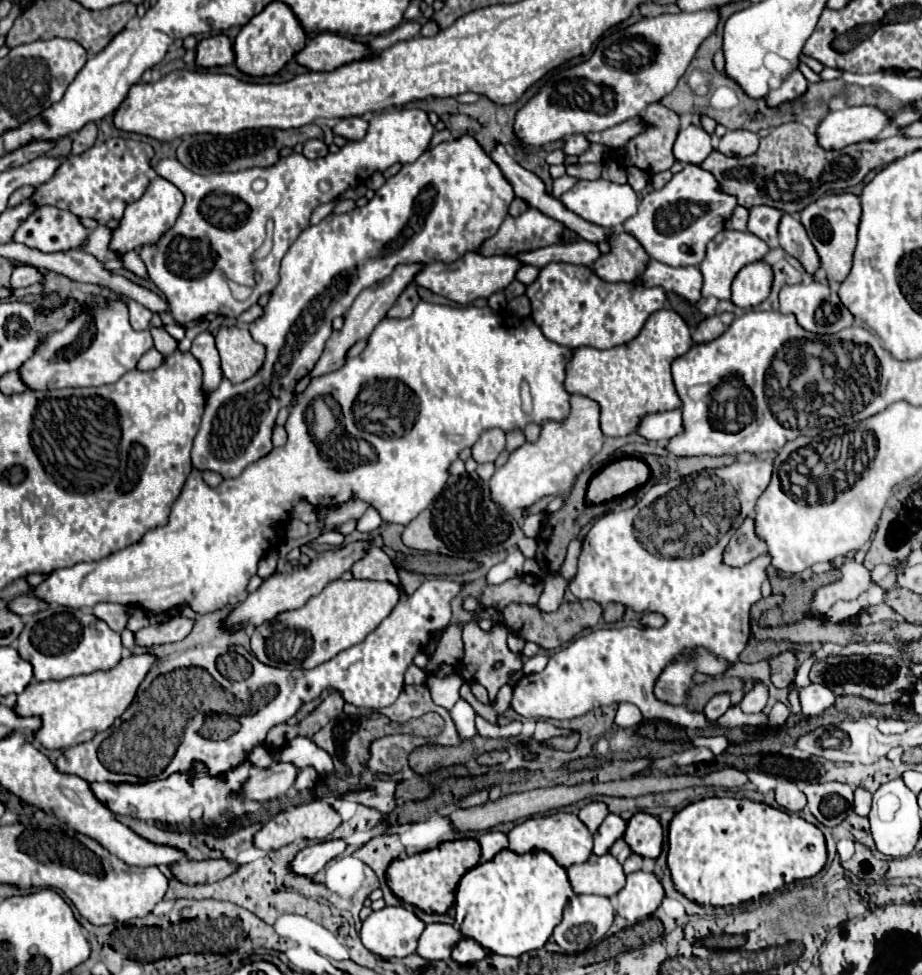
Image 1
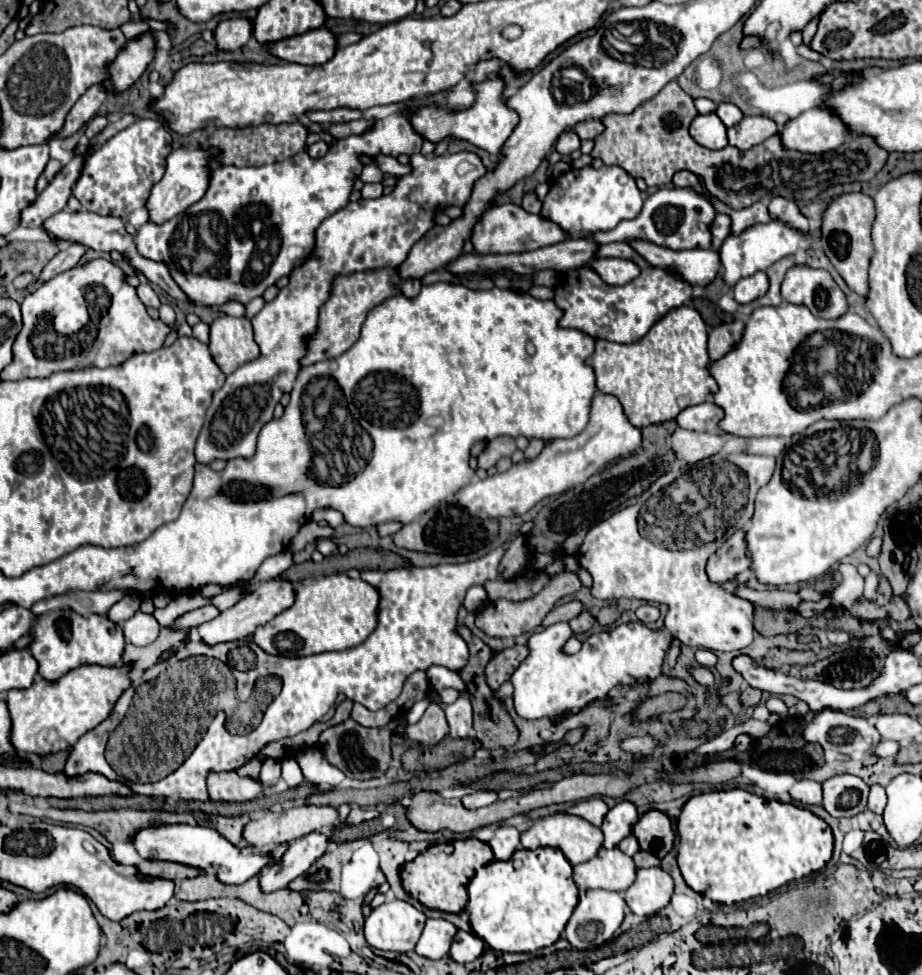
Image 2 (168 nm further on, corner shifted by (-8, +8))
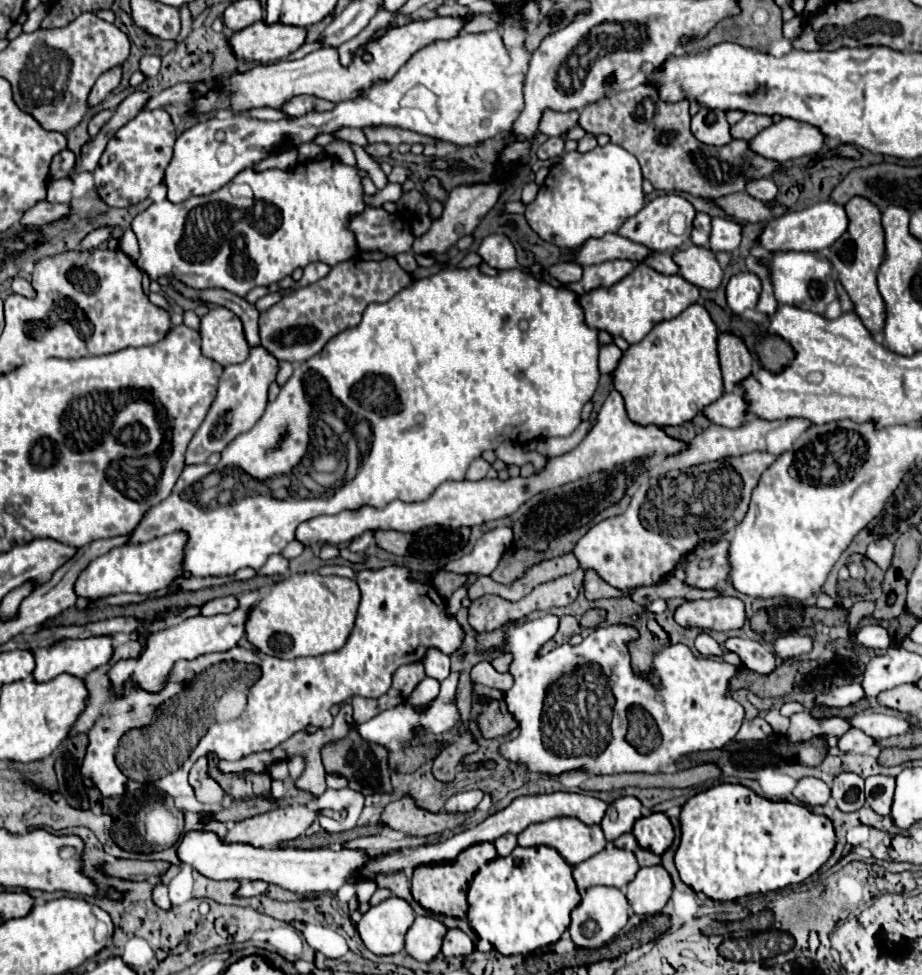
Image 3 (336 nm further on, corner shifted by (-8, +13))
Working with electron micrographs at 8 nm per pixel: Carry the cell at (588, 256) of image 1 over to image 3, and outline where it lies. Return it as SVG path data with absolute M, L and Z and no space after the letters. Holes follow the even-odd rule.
M654 252L652 256L648 256L648 260L644 262L648 266L652 266L654 270L670 276L670 274L680 274L678 264L672 260L672 256L668 252Z

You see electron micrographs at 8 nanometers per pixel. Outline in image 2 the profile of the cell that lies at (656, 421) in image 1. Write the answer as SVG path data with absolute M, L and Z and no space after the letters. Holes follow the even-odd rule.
M704 401L700 405L690 405L688 409L682 409L676 417L678 427L698 431L698 433L714 433L718 427L718 421L722 419L722 409L716 407L710 401Z

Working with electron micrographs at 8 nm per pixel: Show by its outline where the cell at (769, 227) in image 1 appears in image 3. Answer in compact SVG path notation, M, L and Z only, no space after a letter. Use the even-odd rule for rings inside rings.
M712 218L712 236L710 236L710 244L708 244L712 252L732 252L740 246L740 240L742 240L740 222Z

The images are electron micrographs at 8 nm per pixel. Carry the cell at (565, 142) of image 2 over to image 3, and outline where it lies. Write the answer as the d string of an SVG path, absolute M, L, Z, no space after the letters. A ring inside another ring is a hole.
M556 136L556 138L548 138L536 152L538 160L548 160L548 158L554 158L554 156L560 156L564 152L564 138Z

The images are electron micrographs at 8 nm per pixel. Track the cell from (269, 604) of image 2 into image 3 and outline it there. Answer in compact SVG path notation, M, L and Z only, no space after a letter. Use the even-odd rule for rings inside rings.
M234 610L230 614L218 614L212 618L206 616L194 616L188 620L182 620L180 624L166 628L162 632L150 634L146 644L142 646L142 654L138 658L126 658L126 660L118 660L116 664L110 666L108 670L108 680L110 680L110 690L116 696L124 696L128 682L132 680L132 684L140 690L146 692L160 692L160 688L164 688L164 684L168 682L168 676L172 672L172 666L178 660L194 660L202 654L210 654L210 652L226 652L230 648L234 648L238 644L238 640L244 636L244 620L246 620L248 610Z

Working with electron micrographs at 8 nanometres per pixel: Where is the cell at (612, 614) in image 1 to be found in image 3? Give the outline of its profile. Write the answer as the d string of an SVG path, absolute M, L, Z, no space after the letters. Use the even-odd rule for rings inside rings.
M588 610L582 618L580 618L580 626L582 628L596 628L602 620L604 620L604 616L606 616L606 612L604 610Z

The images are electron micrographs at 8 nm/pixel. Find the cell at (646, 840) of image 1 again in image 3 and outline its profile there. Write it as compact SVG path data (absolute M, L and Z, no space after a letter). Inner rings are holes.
M650 814L650 816L640 818L634 824L632 834L636 836L636 840L642 848L646 848L658 856L662 856L674 840L674 828L672 828L670 820L666 818L666 814Z

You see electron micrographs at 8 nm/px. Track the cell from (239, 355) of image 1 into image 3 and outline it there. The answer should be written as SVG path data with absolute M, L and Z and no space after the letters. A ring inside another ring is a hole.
M224 306L210 308L200 320L202 354L222 366L240 364L248 358L250 346L244 338L242 322Z

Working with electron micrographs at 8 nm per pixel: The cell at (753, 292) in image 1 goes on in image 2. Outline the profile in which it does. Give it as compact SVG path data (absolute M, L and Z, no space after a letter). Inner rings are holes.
M756 271L752 277L744 277L734 287L734 299L738 303L750 303L768 291L768 275L764 271Z

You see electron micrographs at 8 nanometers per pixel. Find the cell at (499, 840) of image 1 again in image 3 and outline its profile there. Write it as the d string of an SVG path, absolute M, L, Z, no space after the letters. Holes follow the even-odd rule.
M514 834L500 836L500 840L496 840L494 846L496 846L496 850L498 850L498 856L510 856L512 850L516 848L516 836L514 836Z

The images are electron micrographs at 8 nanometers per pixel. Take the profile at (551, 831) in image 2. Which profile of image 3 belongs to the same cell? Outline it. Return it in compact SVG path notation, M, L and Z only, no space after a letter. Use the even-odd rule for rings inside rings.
M552 818L528 826L518 834L520 846L550 846L570 864L576 866L606 846L600 826L586 826L578 818Z

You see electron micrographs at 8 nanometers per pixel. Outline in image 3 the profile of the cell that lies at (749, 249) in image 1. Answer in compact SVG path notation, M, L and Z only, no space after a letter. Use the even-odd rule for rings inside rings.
M818 202L806 210L800 212L790 212L784 214L780 218L774 218L766 224L762 238L760 238L760 246L772 252L786 252L786 250L794 250L794 252L816 252L816 250L824 250L828 246L832 246L848 228L848 216L844 206L836 204L836 202Z

